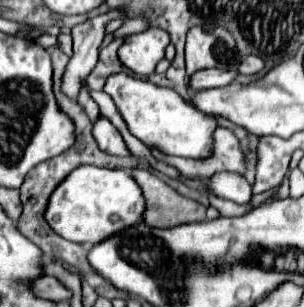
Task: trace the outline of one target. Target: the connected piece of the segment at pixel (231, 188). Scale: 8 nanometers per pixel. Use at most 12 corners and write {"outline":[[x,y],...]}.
{"outline":[[216,172],[210,194],[246,204],[252,186],[244,176]]}

